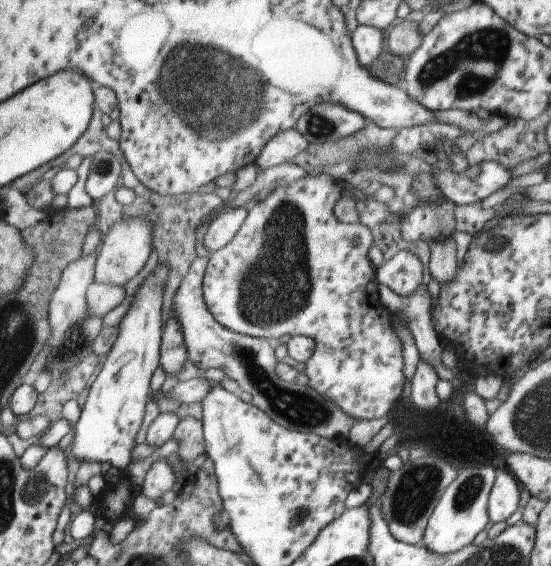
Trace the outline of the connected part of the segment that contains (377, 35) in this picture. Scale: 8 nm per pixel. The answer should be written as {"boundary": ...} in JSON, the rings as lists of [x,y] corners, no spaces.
{"boundary":[[[360,24],[352,33],[352,45],[359,62],[367,67],[373,64],[385,49],[386,31],[376,26]]]}

